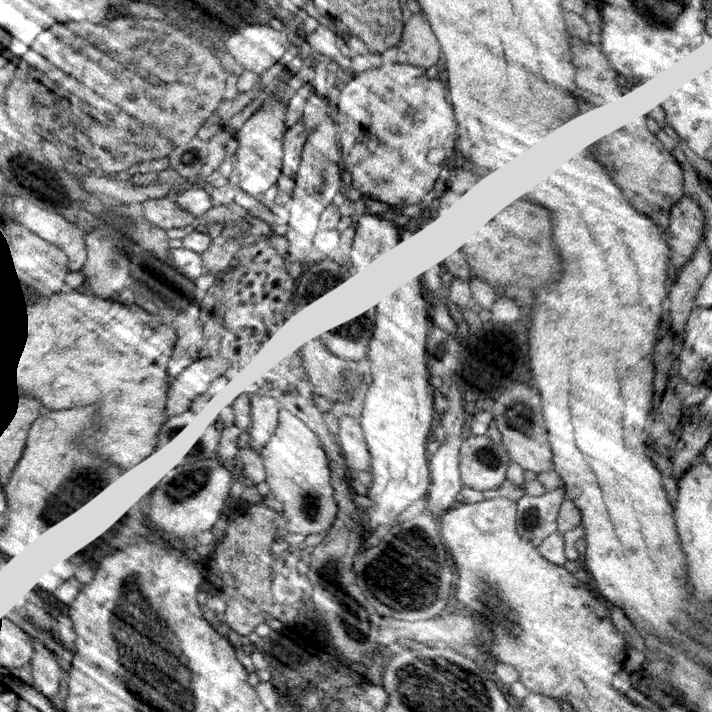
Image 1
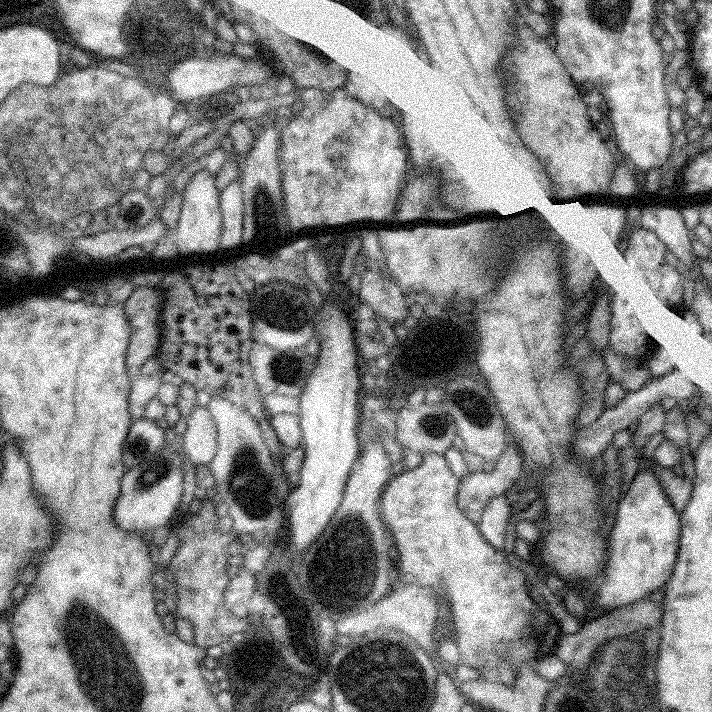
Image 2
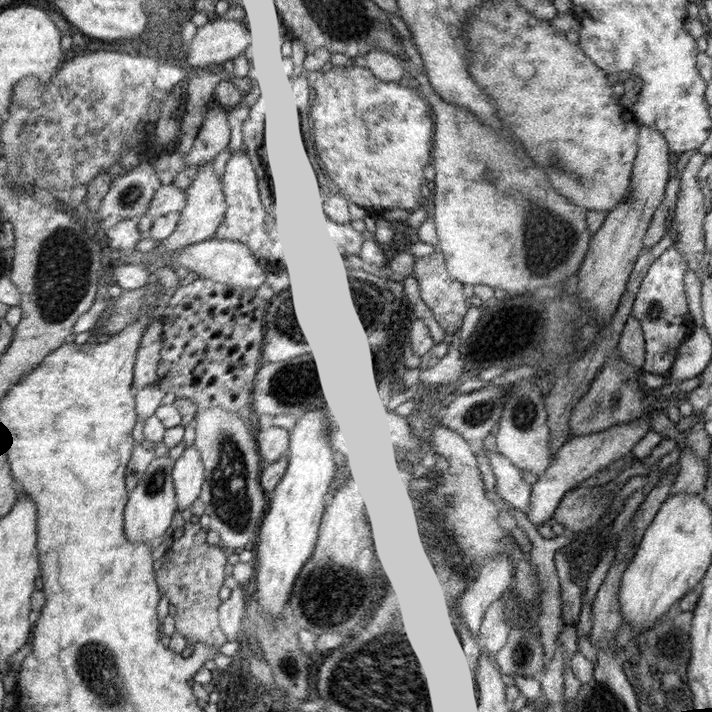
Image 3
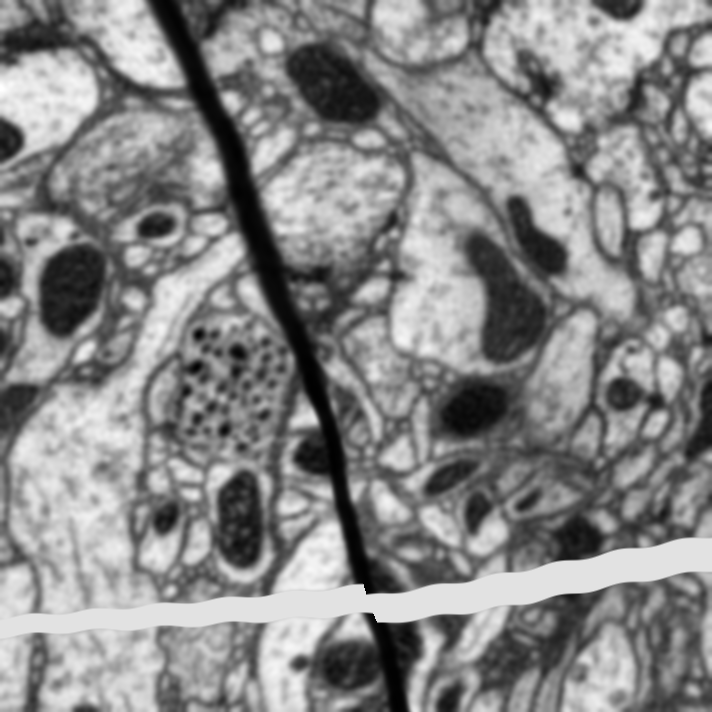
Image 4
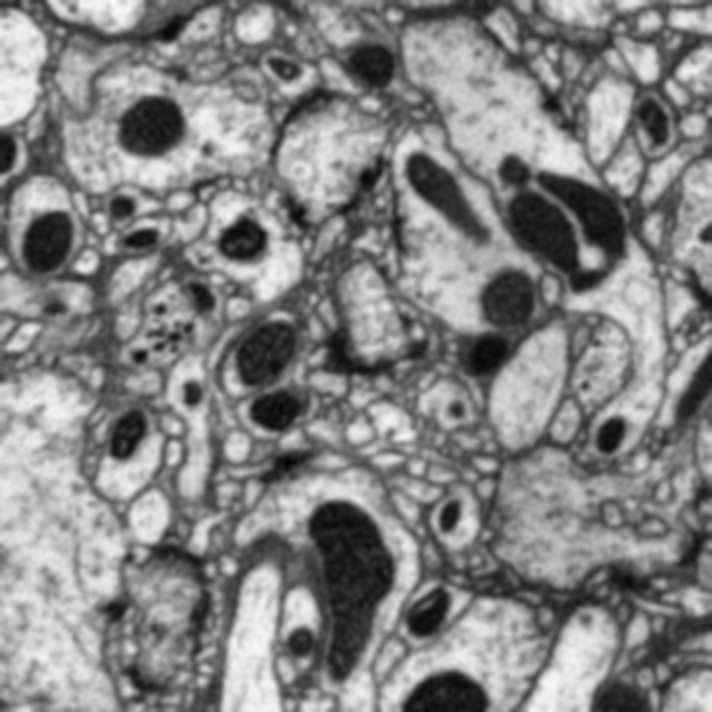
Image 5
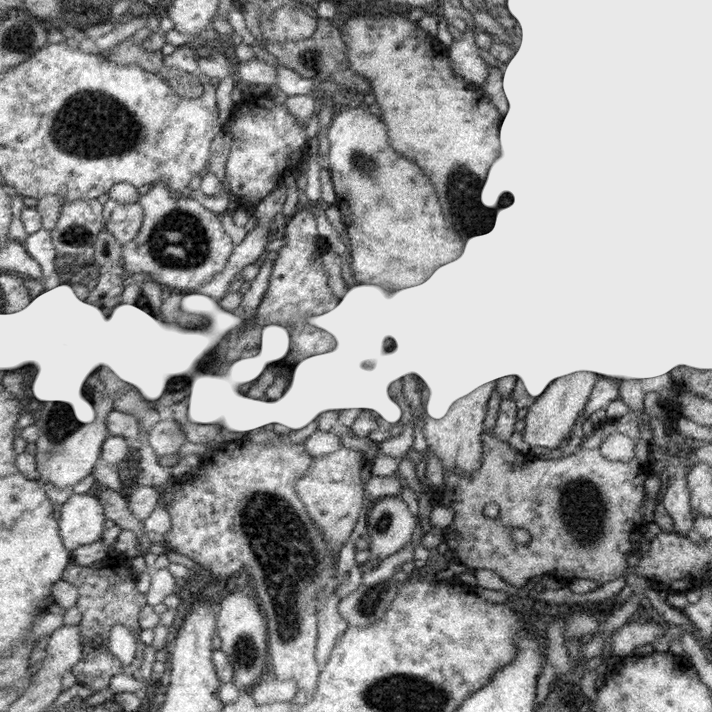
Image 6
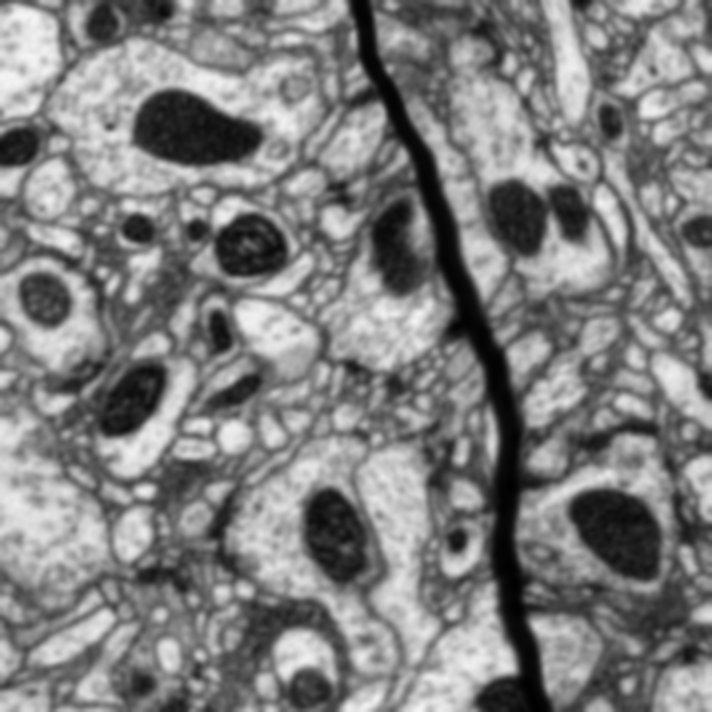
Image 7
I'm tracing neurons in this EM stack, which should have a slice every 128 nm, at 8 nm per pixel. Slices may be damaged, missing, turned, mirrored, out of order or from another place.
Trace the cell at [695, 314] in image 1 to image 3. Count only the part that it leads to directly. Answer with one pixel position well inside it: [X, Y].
[661, 305]

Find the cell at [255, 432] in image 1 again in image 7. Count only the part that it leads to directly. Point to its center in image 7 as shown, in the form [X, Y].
[134, 535]

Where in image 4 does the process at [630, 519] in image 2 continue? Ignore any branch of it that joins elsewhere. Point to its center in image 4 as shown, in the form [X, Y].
[602, 681]

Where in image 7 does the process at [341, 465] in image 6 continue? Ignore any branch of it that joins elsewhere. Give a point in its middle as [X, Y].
[393, 485]

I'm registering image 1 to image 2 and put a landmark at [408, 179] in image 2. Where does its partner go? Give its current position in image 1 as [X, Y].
[457, 133]

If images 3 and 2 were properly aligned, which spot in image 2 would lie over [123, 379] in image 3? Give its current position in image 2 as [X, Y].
[115, 346]

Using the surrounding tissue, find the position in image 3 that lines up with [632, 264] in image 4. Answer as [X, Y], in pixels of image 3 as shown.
[674, 183]

